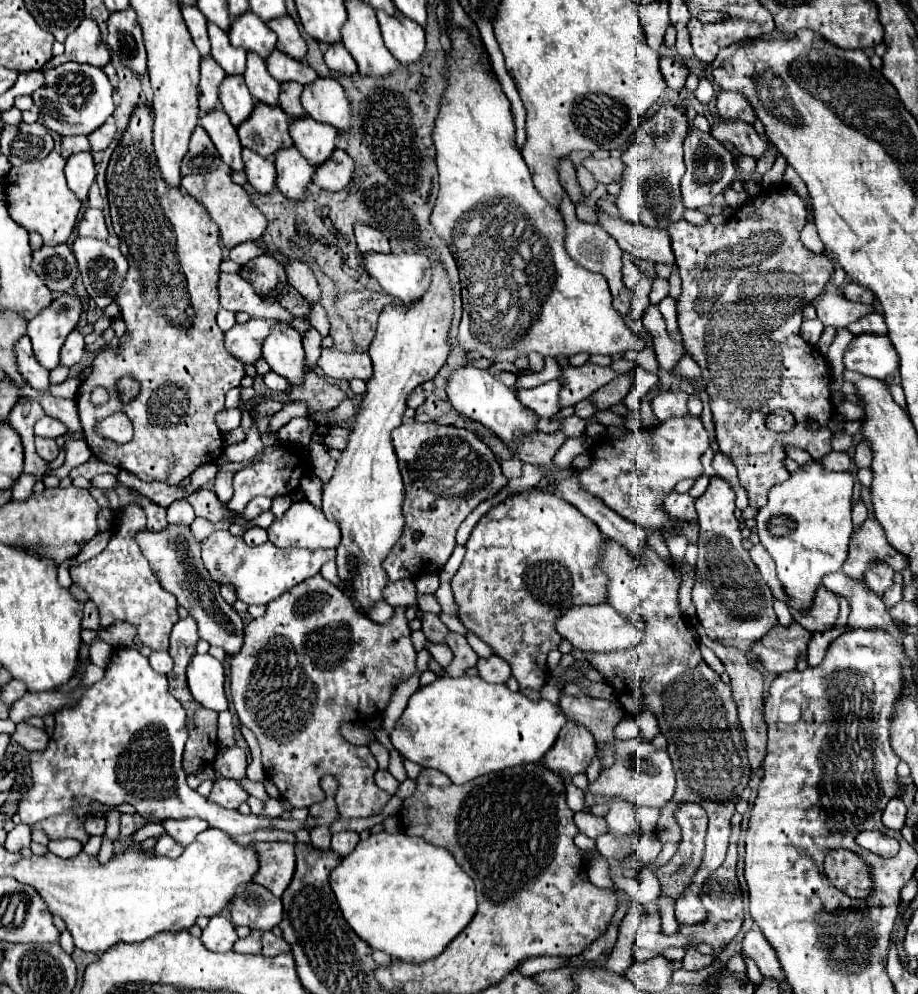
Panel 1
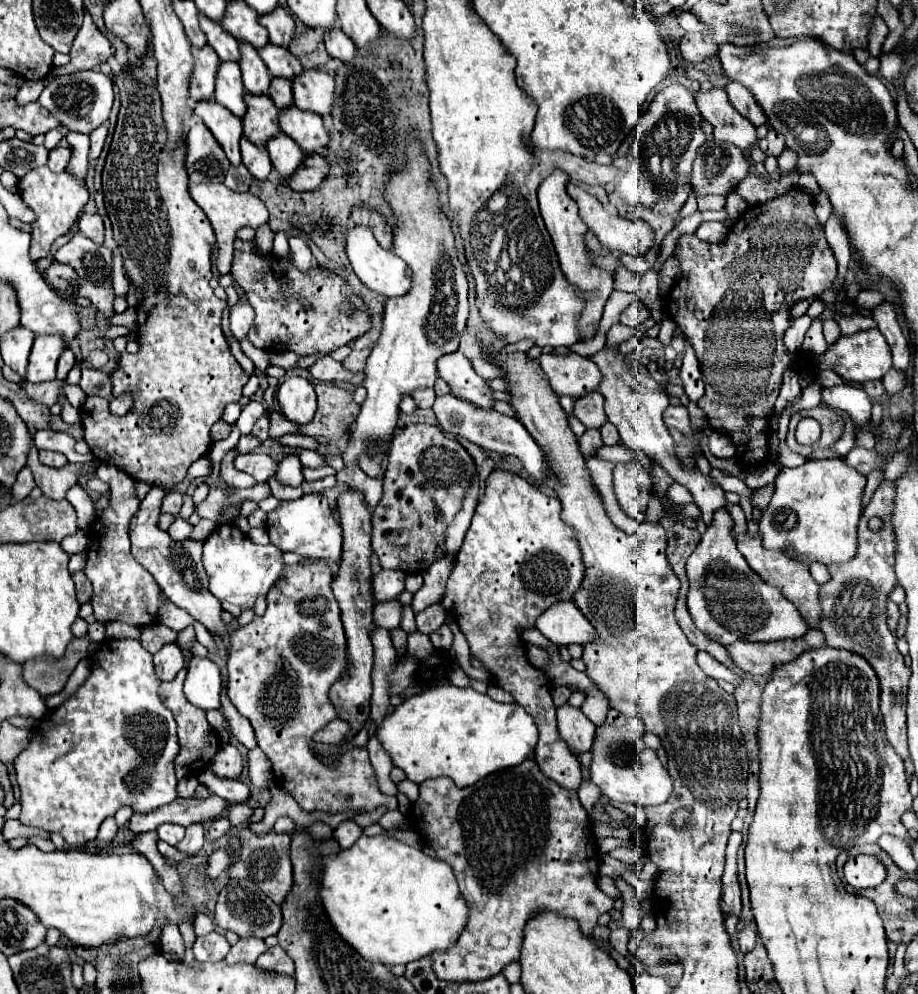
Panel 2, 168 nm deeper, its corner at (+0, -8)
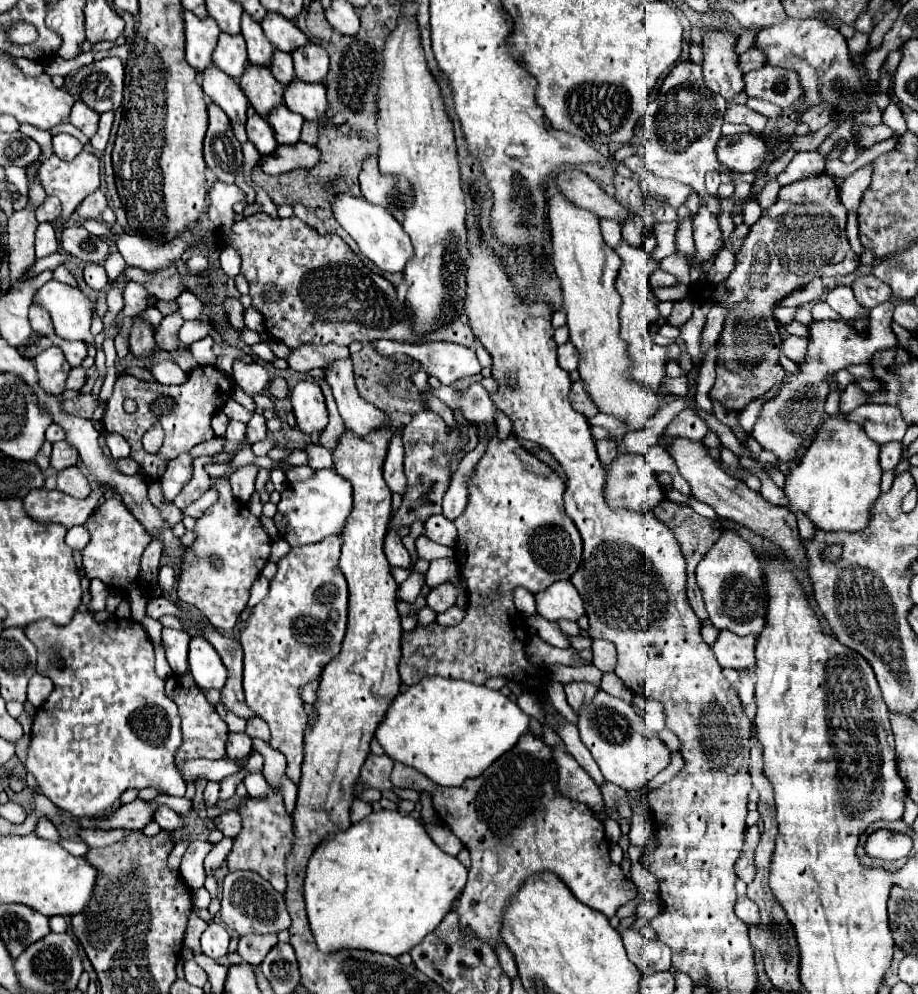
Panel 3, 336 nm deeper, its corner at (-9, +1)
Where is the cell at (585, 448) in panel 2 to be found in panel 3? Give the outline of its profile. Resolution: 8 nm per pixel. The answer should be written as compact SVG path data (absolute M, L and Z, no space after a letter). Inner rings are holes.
M611 439L597 441L597 453L599 453L601 463L603 463L603 465L609 465L609 463L617 457L617 443L611 441Z

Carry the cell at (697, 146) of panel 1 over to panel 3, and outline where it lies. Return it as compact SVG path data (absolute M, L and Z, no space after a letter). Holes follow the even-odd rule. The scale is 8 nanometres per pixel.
M753 133L721 137L717 145L717 159L721 165L727 165L731 171L749 173L757 171L767 155L765 139Z

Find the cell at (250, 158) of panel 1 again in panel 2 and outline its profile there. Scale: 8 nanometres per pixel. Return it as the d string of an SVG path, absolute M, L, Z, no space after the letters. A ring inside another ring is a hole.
M246 138L240 140L240 148L242 148L242 164L250 170L250 174L256 180L266 180L268 174L272 172L272 162L268 152L254 148L254 144L250 144Z

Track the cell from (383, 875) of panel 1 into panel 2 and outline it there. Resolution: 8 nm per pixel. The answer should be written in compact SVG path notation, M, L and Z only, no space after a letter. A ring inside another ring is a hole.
M386 834L374 838L362 836L352 848L338 852L334 860L326 860L320 896L338 934L350 942L360 956L386 966L408 964L434 952L448 952L468 922L468 904L458 890L452 868L424 854L420 848L412 848Z

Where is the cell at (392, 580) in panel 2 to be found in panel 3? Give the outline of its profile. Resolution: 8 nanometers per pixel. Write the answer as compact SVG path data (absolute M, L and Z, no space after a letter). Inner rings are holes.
M389 529L387 539L385 539L385 557L393 567L403 567L403 569L411 569L411 557L405 549L405 545L401 543L401 537Z

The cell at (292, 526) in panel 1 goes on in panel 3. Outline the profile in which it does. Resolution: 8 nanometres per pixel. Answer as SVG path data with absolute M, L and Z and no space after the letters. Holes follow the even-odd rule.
M319 469L309 479L289 483L285 487L273 523L279 531L279 537L283 537L291 547L313 545L329 535L341 535L343 523L351 513L351 505L353 505L351 483L337 475L333 469Z

